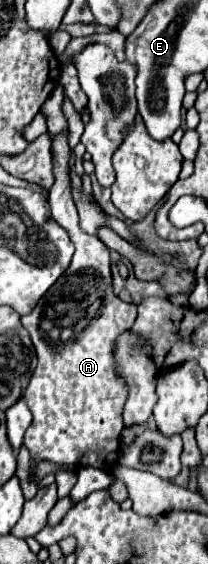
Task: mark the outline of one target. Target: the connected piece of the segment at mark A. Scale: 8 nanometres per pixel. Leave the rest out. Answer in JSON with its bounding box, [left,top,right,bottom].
[22,129,136,469]

